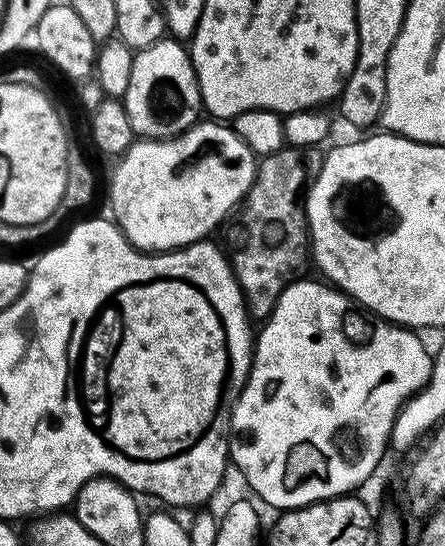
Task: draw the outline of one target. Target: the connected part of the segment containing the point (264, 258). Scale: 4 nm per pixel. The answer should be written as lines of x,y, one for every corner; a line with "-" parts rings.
284,146
279,152
261,157
257,161
255,180
236,212
238,225
234,228
234,241
230,244
228,259
242,291
246,315
254,322
269,320
282,291
305,273
302,271
306,264
308,268
310,233
306,227
304,193
312,180
312,168
310,172
310,160
305,154
307,153
301,147

